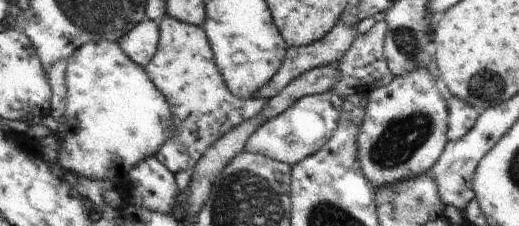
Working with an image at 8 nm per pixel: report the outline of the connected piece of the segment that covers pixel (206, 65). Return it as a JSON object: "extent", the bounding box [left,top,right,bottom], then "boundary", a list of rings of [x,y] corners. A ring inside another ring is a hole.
{"extent":[144,17,267,176],"boundary":[[[165,17],[157,24],[160,33],[158,48],[144,70],[171,108],[171,136],[157,150],[156,158],[175,176],[181,171],[192,172],[203,154],[219,138],[245,120],[259,115],[267,100],[241,100],[231,94],[217,70],[211,46],[201,28]]]}

